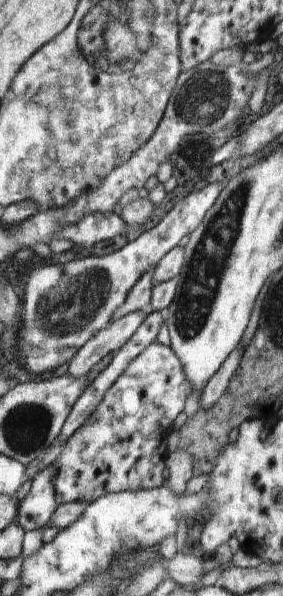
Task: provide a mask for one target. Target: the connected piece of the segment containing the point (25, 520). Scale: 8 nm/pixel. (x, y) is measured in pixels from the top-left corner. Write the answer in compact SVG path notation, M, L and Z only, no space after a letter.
M48 465L33 478L33 486L26 497L18 503L16 522L22 530L38 530L48 524L58 506L52 486L55 468Z

